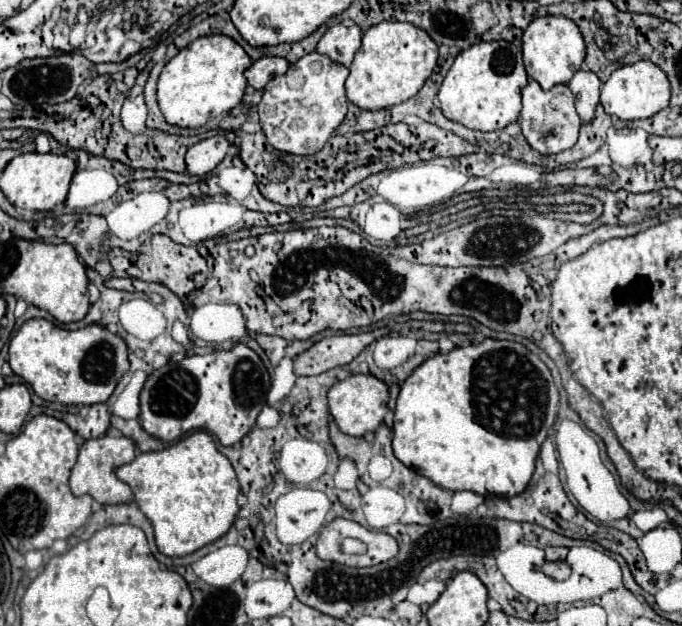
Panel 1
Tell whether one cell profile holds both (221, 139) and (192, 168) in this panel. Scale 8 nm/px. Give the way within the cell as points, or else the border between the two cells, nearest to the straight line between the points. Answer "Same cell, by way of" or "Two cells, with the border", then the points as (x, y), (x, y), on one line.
Same cell, by way of (220, 151)

